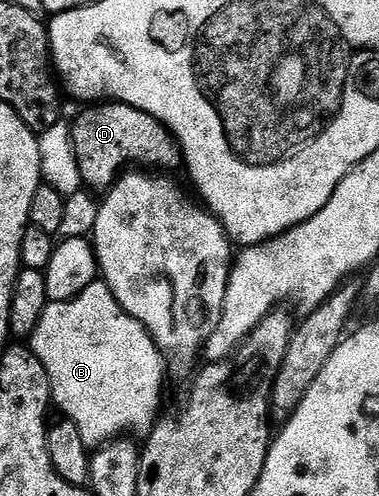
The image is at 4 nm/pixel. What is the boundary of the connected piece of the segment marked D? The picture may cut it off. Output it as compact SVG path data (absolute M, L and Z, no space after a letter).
M102 101L97 105L86 105L75 119L72 119L70 132L72 133L72 145L76 149L76 162L80 165L80 177L87 188L91 187L99 193L105 192L114 186L114 182L133 163L143 163L143 168L153 169L158 173L174 173L183 166L182 150L176 141L176 137L156 117L144 113L127 103L115 103L113 101Z

